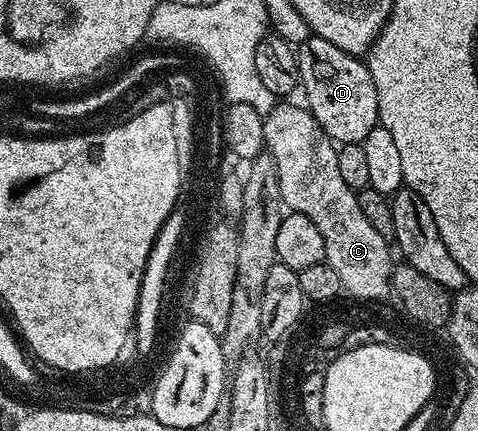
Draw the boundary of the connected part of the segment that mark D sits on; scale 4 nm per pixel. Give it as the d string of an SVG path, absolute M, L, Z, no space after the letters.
M309 35L296 48L300 88L308 101L306 107L322 126L324 133L337 145L363 144L366 134L378 127L378 90L367 63L346 50L338 50L334 42Z

